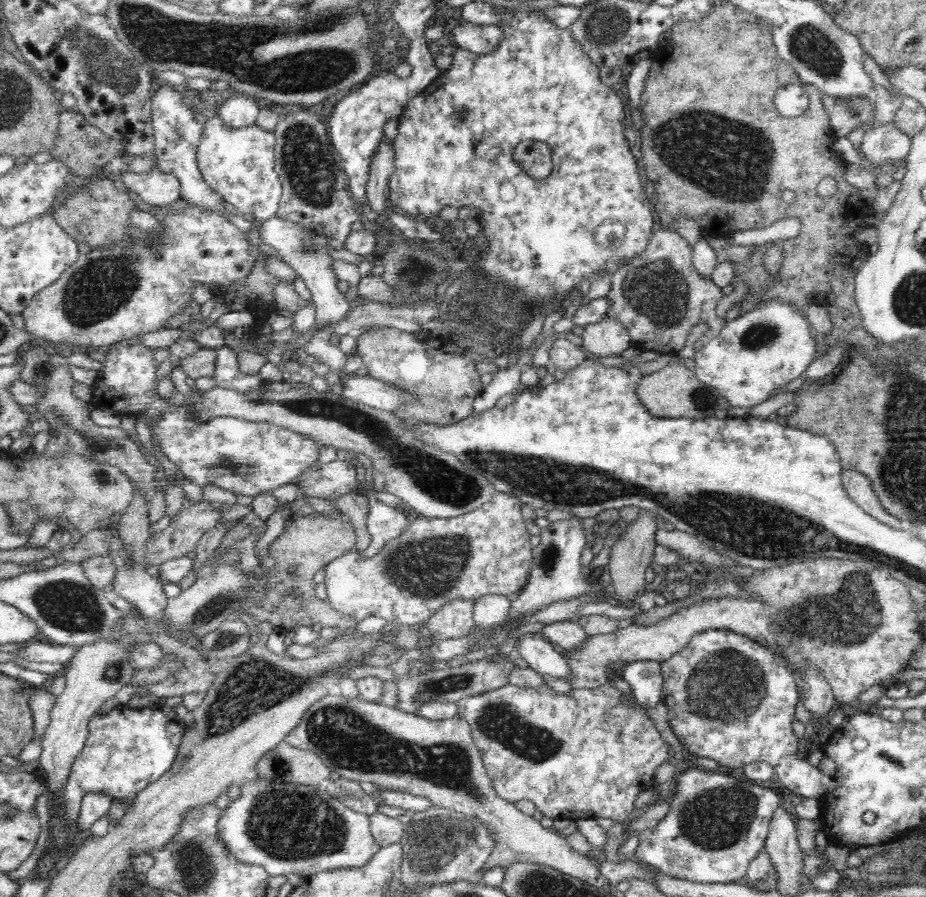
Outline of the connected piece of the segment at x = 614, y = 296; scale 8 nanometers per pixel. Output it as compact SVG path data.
M657 225L647 241L646 248L639 255L624 262L610 275L610 291L605 297L609 302L606 315L624 324L631 336L631 342L637 348L642 351L654 350L658 354L678 352L688 341L692 328L698 324L706 324L707 329L694 342L694 349L700 350L723 327L724 319L716 314L716 306L724 296L722 287L716 285L711 277L702 275L694 268L692 245L675 229Z

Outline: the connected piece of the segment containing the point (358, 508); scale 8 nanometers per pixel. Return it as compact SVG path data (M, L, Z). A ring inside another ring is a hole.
M359 491L350 492L338 500L334 500L333 504L338 511L345 514L345 519L353 524L353 529L357 535L356 549L364 551L371 544L371 535L367 530L367 518L370 512L370 499Z

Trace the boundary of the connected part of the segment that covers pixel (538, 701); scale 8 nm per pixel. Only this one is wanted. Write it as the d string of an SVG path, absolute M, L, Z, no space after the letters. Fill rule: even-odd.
M613 677L610 681L595 690L574 689L568 694L555 692L549 686L542 689L532 689L508 684L494 691L460 699L456 704L458 705L458 714L456 715L464 717L470 723L470 727L472 727L472 738L481 752L483 763L488 771L488 775L492 779L492 784L498 796L511 803L522 799L531 800L537 806L537 810L548 818L569 818L573 821L578 819L596 820L597 818L611 818L614 822L625 824L636 815L634 800L640 792L648 789L651 790L654 787L653 782L656 768L668 760L671 752L671 748L662 740L654 723L648 719L642 707L640 705L632 706L630 703L624 701L622 692L615 688Z

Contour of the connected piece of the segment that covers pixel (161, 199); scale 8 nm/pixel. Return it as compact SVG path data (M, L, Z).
M158 167L150 172L136 174L128 170L121 173L124 186L134 192L142 201L152 206L171 205L182 197L182 183L174 175L162 172Z

